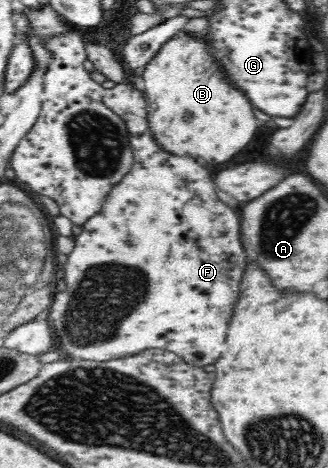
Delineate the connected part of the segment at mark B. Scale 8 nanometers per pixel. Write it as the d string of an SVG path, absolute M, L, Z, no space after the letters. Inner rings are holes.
M184 31L175 34L149 60L140 77L145 82L146 92L153 105L152 114L149 115L153 137L165 150L197 158L205 166L229 161L231 155L237 155L247 141L253 139L257 125L261 125L247 95L235 83L231 83L225 66L213 56L213 42L209 42L207 37L196 37Z

